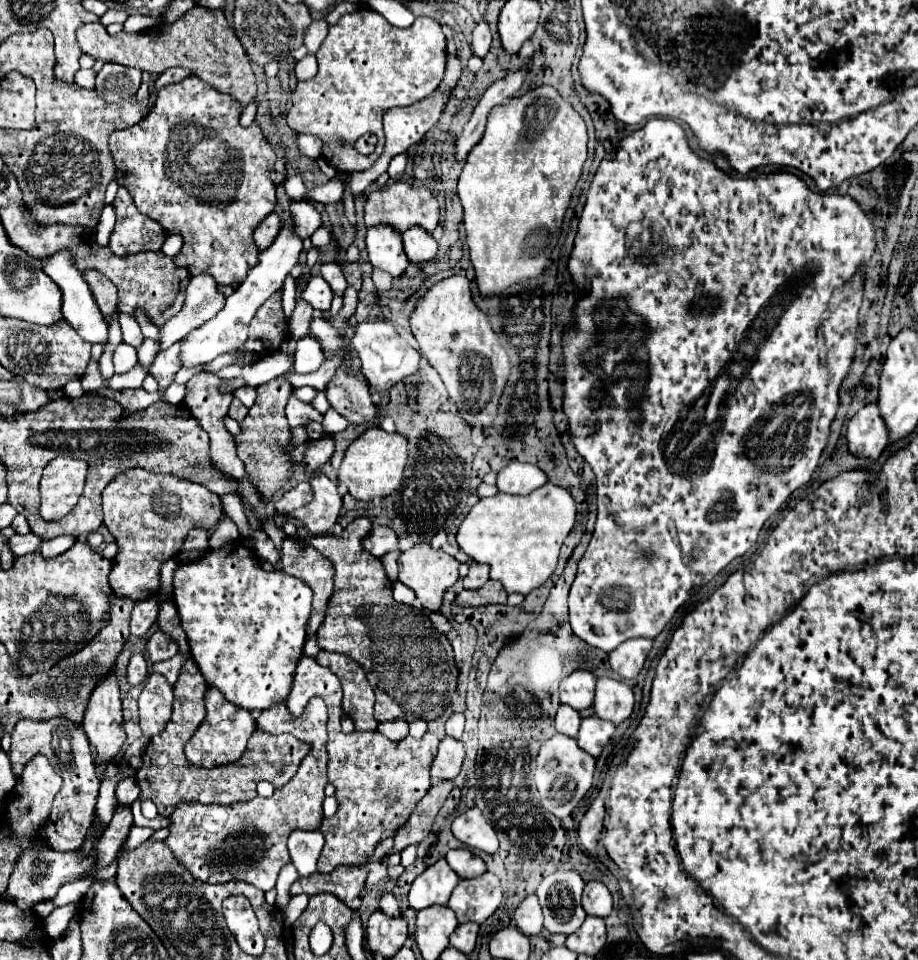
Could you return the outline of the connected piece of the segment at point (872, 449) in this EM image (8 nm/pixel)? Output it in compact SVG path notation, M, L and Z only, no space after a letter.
M869 402L867 406L863 406L847 424L849 452L861 458L877 460L887 446L887 438L889 430L877 402Z

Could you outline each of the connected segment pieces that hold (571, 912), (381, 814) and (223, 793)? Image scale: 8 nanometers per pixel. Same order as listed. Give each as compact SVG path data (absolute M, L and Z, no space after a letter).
M555 872L547 876L539 888L537 898L545 916L545 930L571 934L587 918L581 908L581 892L585 882L577 872Z
M303 656L299 660L299 668L295 674L295 684L291 696L287 698L289 714L301 714L307 702L319 696L325 700L329 708L329 740L327 740L327 754L329 754L329 782L335 786L335 798L339 802L339 810L335 816L325 818L321 824L321 834L325 838L323 852L317 862L319 872L331 872L337 866L363 866L369 862L375 846L395 836L397 828L401 828L409 814L415 810L415 804L427 794L431 788L429 766L435 758L439 738L427 732L421 740L407 736L401 742L389 742L379 732L341 732L341 682L329 670L315 662L315 658Z
M187 658L187 662L183 664L181 668L181 674L179 674L179 680L175 682L173 686L173 694L175 694L175 700L173 700L173 716L171 720L167 722L167 728L159 734L159 736L153 736L147 750L143 752L143 766L137 770L135 774L135 780L139 782L141 788L141 800L151 800L155 802L157 810L161 816L170 816L178 806L180 802L203 802L203 804L233 804L233 802L247 802L247 800L253 800L257 796L255 792L255 786L261 782L261 780L267 780L271 782L275 788L287 784L293 774L297 772L303 756L307 756L307 744L303 744L301 740L295 740L295 736L271 736L271 734L265 734L261 730L255 730L251 740L249 740L249 746L247 750L243 752L243 756L237 760L237 762L231 762L231 764L225 764L225 766L219 766L219 768L195 768L183 754L183 748L187 744L187 740L193 736L193 732L197 730L199 722L203 722L205 718L205 680L203 676L199 674L199 668L195 668L195 662L191 658Z

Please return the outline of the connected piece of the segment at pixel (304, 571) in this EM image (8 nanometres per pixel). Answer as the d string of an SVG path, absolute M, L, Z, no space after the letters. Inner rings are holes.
M285 538L281 542L281 570L305 580L313 588L313 610L307 626L307 634L311 636L321 626L333 594L333 564L319 554L309 540Z

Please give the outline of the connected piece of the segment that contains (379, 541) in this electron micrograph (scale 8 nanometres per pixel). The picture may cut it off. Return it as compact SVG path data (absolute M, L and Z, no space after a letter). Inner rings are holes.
M375 524L361 544L363 544L363 550L373 554L375 558L381 558L391 550L397 550L397 534L387 526Z

